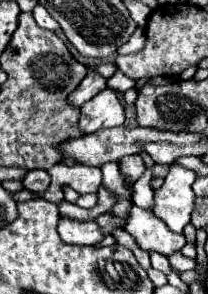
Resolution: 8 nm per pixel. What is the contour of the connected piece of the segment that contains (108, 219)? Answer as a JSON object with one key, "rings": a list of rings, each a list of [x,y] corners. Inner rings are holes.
{"rings":[[[101,214],[101,216],[97,216],[95,222],[99,224],[103,236],[111,236],[111,232],[113,232],[115,228],[123,228],[123,226],[125,226],[125,220],[123,220],[123,218],[117,218],[117,216],[113,216],[113,214]]]}

